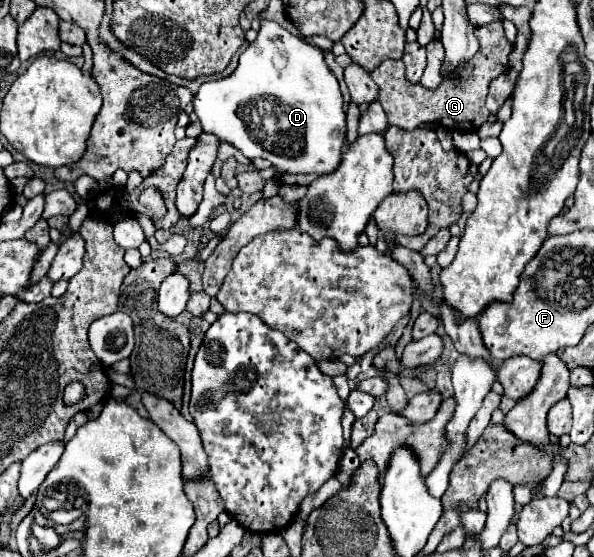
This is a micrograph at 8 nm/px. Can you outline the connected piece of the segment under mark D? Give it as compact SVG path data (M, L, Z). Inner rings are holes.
M260 20L256 40L240 54L236 70L228 78L204 82L194 96L194 112L202 122L204 132L214 134L220 142L228 142L238 148L248 160L266 158L272 166L290 174L330 174L336 170L342 158L342 146L346 144L346 114L342 106L342 94L336 76L330 72L324 52L318 46L308 44L300 36L290 34L272 20ZM266 118L276 118L276 126L270 130Z

